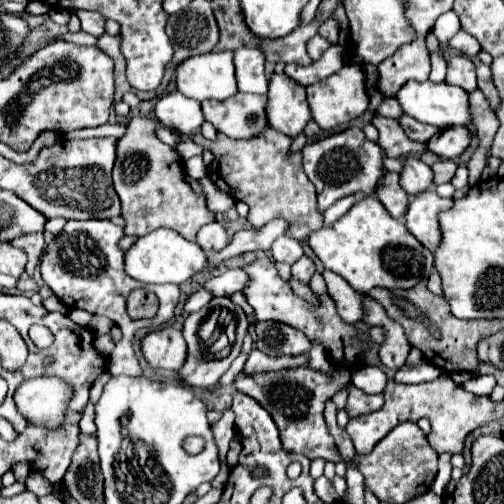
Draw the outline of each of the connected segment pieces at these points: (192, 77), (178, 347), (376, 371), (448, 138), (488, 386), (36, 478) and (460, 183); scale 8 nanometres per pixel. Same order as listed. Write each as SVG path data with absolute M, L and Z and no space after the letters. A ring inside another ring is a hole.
M212 51L194 55L176 65L178 91L196 101L226 99L236 93L232 51Z
M164 327L148 333L140 341L144 359L150 367L178 371L186 359L186 341L176 327Z
M362 363L360 367L352 369L352 383L366 393L382 393L386 387L386 381L388 377L378 365Z
M448 127L448 129L442 129L440 135L434 135L426 147L428 151L436 153L438 157L442 159L456 159L470 143L470 131L468 127Z
M476 375L472 381L468 381L464 385L466 391L474 393L474 395L490 395L490 391L494 389L496 385L496 379L494 375Z
M30 471L28 479L26 479L26 489L36 493L36 495L48 495L48 493L52 493L50 481L44 475L40 475L38 471Z
M460 165L458 169L456 169L456 173L454 173L454 177L452 177L452 181L450 181L456 189L462 189L462 187L468 187L470 183L468 183L468 169L464 167L464 165Z

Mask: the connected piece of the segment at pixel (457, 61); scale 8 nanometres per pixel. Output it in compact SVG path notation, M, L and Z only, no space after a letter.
M454 55L448 63L448 73L446 73L446 83L448 85L458 85L464 91L476 91L476 71L474 63L468 57Z

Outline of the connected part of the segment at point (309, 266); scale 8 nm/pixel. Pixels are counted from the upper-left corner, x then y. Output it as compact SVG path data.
M304 255L300 261L296 261L296 263L292 265L292 277L298 279L300 283L304 283L304 285L310 283L314 271L316 271L316 269L314 269L314 263L312 263L306 255Z

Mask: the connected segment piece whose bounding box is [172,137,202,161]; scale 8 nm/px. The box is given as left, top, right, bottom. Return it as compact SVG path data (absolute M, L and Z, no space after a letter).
M186 137L184 141L180 141L178 145L174 145L172 149L180 155L180 159L182 159L182 161L188 161L190 157L194 157L194 155L202 153L202 147L200 147L200 145L196 145L196 143L192 143L188 137Z

